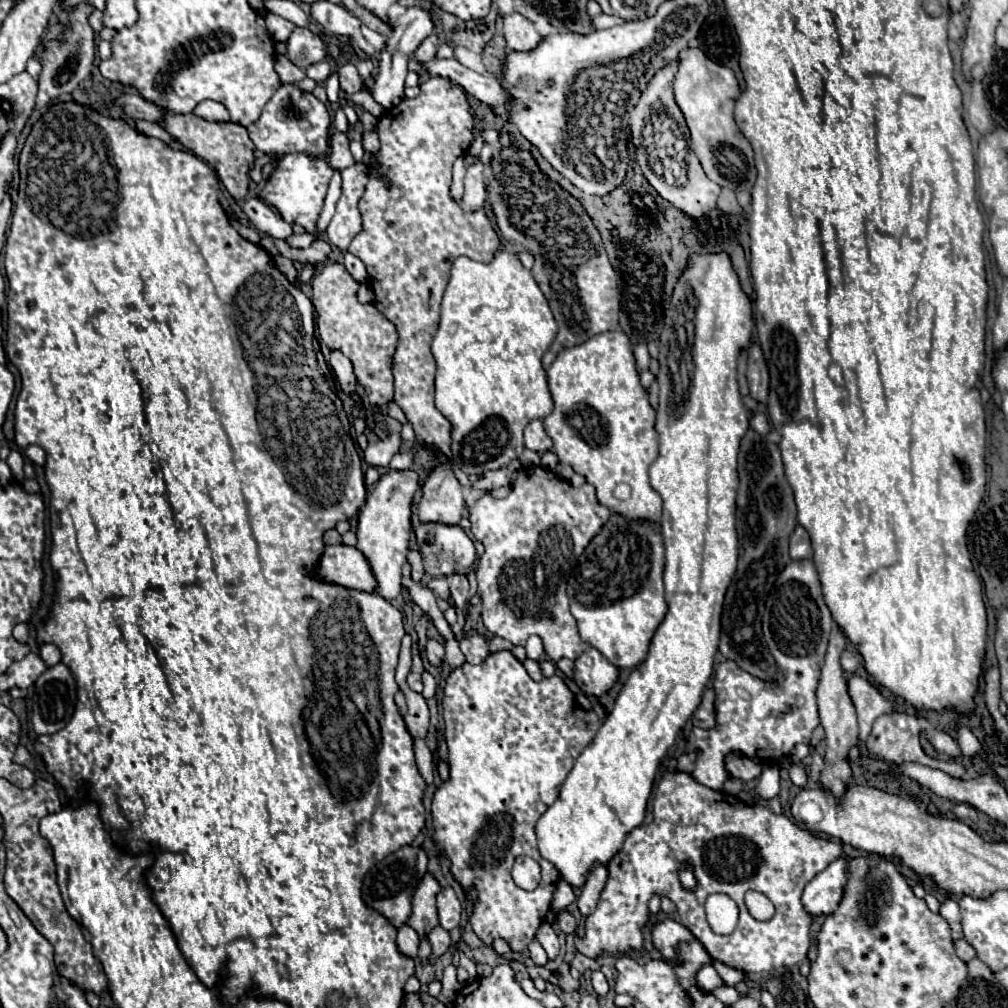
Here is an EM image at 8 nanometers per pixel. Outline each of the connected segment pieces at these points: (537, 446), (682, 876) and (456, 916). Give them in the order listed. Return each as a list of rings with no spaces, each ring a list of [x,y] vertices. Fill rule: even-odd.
[[[531,421],[525,427],[525,447],[537,453],[545,453],[553,449],[553,441],[551,437],[547,437],[545,429],[543,429],[543,421]]]
[[[689,863],[681,865],[681,869],[679,869],[679,881],[681,881],[681,887],[687,889],[687,891],[695,891],[697,889],[697,879],[695,879],[693,867]]]
[[[451,887],[439,891],[437,909],[439,909],[439,925],[447,931],[453,931],[461,919],[461,903]]]

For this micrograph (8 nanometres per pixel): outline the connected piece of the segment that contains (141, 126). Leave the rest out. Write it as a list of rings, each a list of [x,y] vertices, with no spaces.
[[[137,120],[135,121],[135,127],[137,128],[137,131],[139,131],[139,133],[143,133],[143,135],[157,137],[157,139],[161,139],[161,141],[165,141],[165,143],[173,143],[173,137],[171,137],[167,131],[163,131],[159,125],[155,125],[155,123]]]

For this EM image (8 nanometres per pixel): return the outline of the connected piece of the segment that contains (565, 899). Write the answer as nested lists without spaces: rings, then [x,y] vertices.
[[[559,881],[559,883],[557,883],[557,891],[555,891],[555,897],[553,897],[551,907],[553,907],[555,911],[563,911],[563,909],[569,907],[573,901],[575,901],[575,893],[573,893],[571,885],[569,885],[567,881]]]

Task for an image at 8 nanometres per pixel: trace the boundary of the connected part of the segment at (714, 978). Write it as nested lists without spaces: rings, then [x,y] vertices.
[[[705,965],[705,967],[697,973],[697,985],[703,987],[703,991],[713,991],[713,989],[725,985],[725,983],[723,983],[723,979],[719,977],[719,973],[715,973],[713,965]]]

